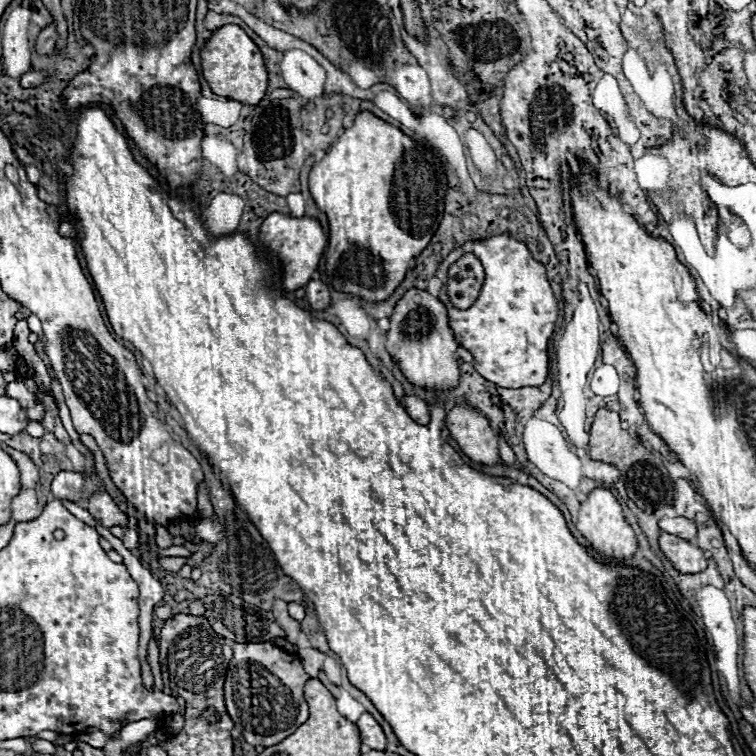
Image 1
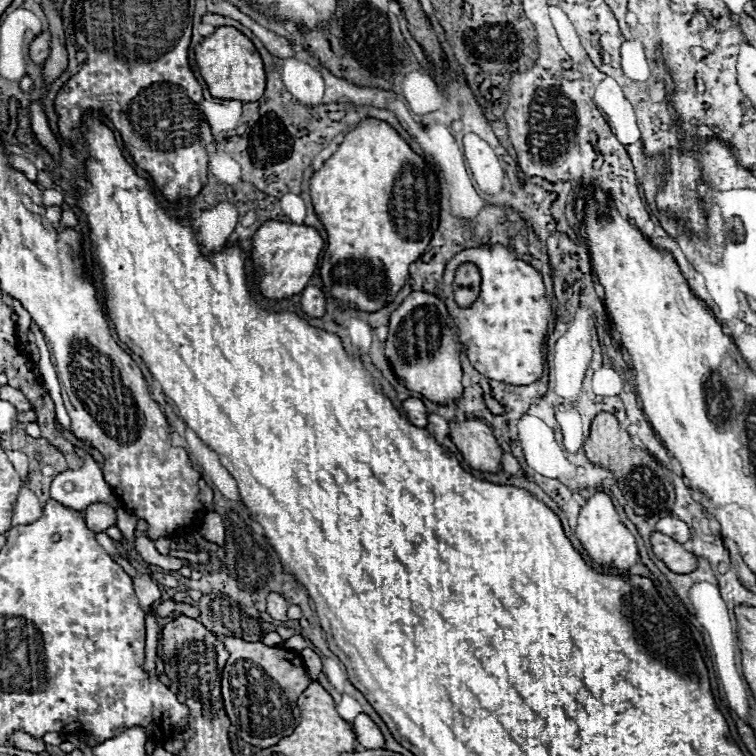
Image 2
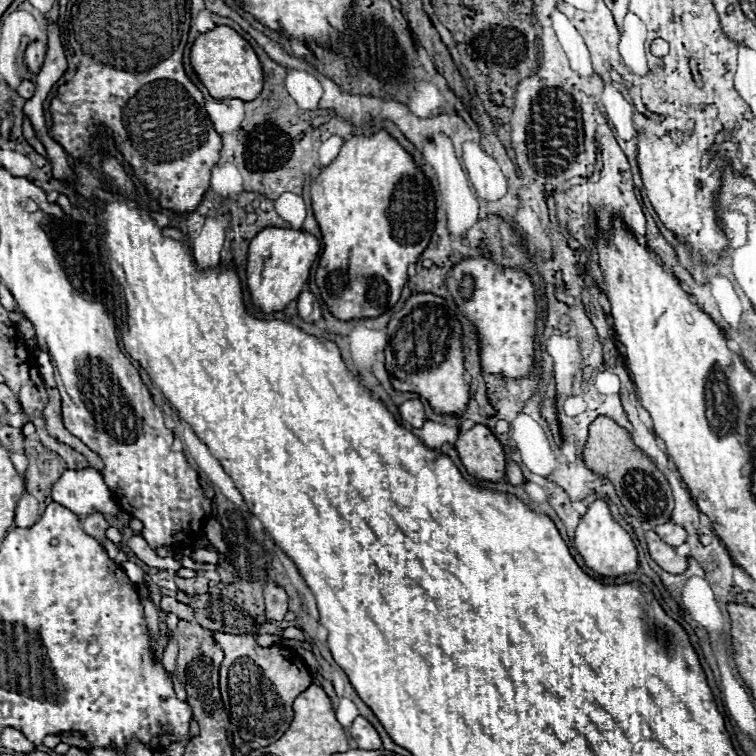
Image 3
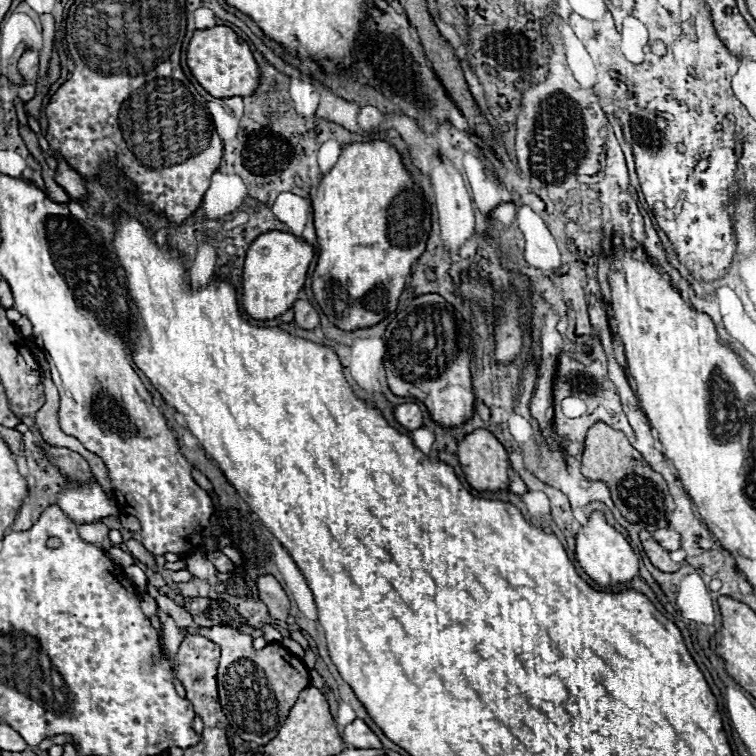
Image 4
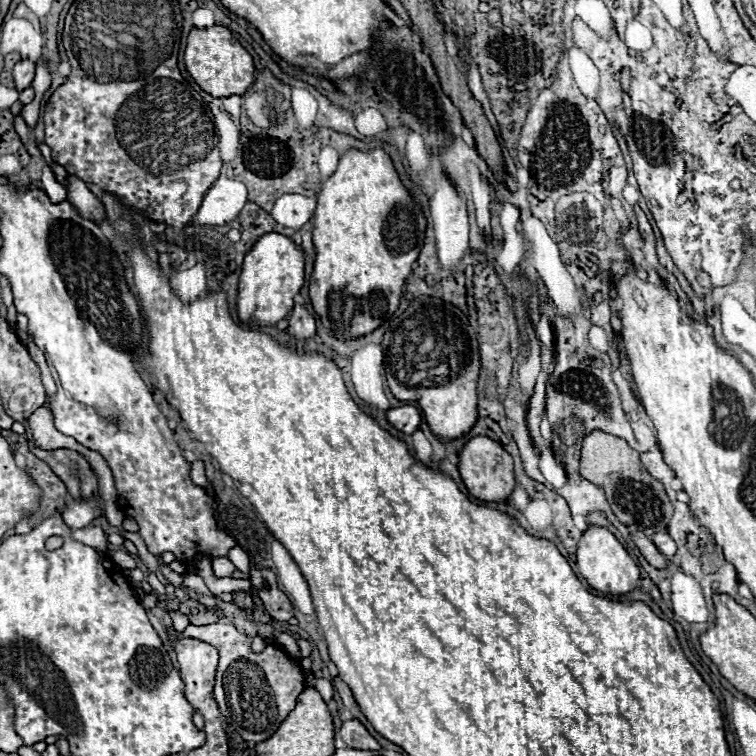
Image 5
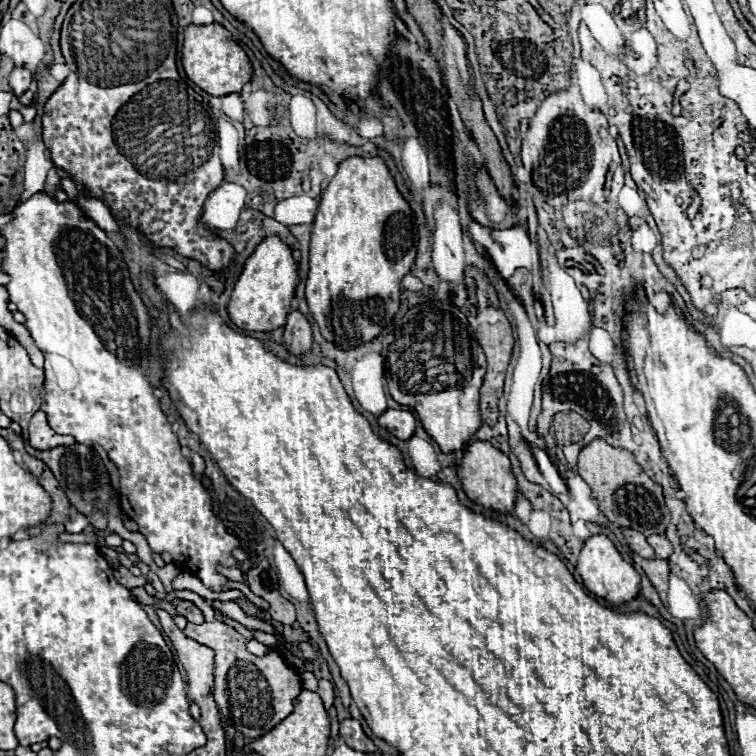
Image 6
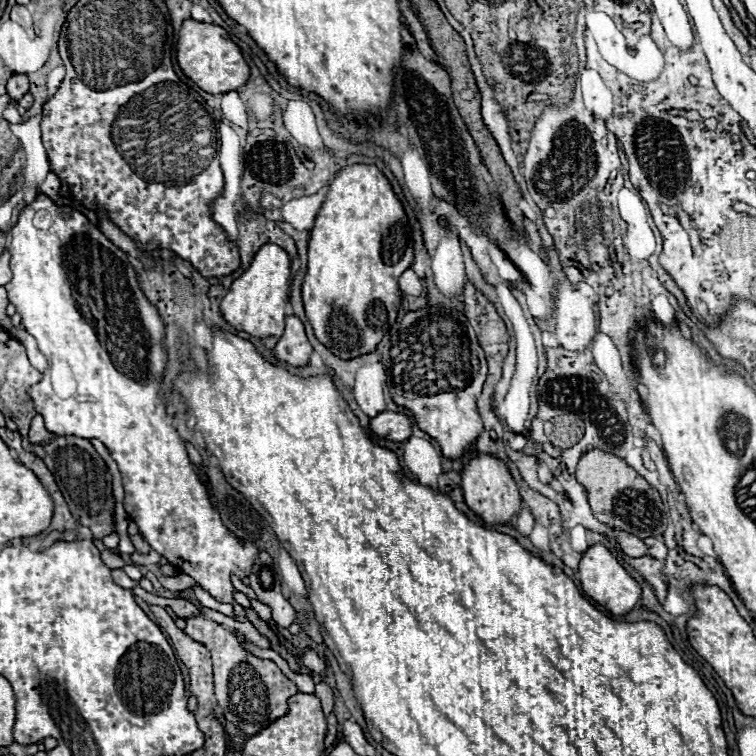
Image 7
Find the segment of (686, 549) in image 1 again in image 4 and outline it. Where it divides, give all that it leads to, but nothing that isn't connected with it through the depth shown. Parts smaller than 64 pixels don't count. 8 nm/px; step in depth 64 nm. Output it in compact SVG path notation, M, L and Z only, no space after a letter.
M642 530L642 532L640 532L640 540L642 540L642 546L644 546L648 558L652 560L652 564L654 564L656 568L660 568L662 572L676 572L676 570L682 566L682 562L670 560L670 552L664 550L664 548L652 538L650 532Z

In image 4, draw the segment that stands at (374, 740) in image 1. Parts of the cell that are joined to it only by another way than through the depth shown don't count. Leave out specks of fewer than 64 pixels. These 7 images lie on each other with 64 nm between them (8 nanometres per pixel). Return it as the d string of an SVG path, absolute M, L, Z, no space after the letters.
M356 718L352 724L348 724L342 732L342 738L346 744L352 744L354 748L382 748L378 736L364 724L364 720Z

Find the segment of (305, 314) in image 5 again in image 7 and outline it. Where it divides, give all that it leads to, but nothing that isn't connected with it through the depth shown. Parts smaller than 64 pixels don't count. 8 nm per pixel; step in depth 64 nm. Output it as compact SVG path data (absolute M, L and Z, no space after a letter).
M298 316L286 318L286 330L276 344L276 358L290 366L306 366L312 354L312 346L308 342L304 324Z

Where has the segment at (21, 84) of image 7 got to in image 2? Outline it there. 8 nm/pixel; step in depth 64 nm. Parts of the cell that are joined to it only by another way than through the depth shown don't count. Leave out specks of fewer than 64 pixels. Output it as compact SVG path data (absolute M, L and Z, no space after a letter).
M44 30L42 34L38 34L34 38L34 42L30 44L30 58L34 62L44 62L48 56L50 56L50 40L52 40L52 34L50 30Z

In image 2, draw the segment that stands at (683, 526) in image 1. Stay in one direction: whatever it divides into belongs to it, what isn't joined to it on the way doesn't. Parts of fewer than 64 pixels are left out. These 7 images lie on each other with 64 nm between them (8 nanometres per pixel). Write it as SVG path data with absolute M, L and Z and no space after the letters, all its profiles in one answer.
M666 516L662 518L658 524L656 524L656 530L658 532L666 532L666 536L678 540L678 542L688 542L692 538L692 532L690 532L690 526L674 516Z

